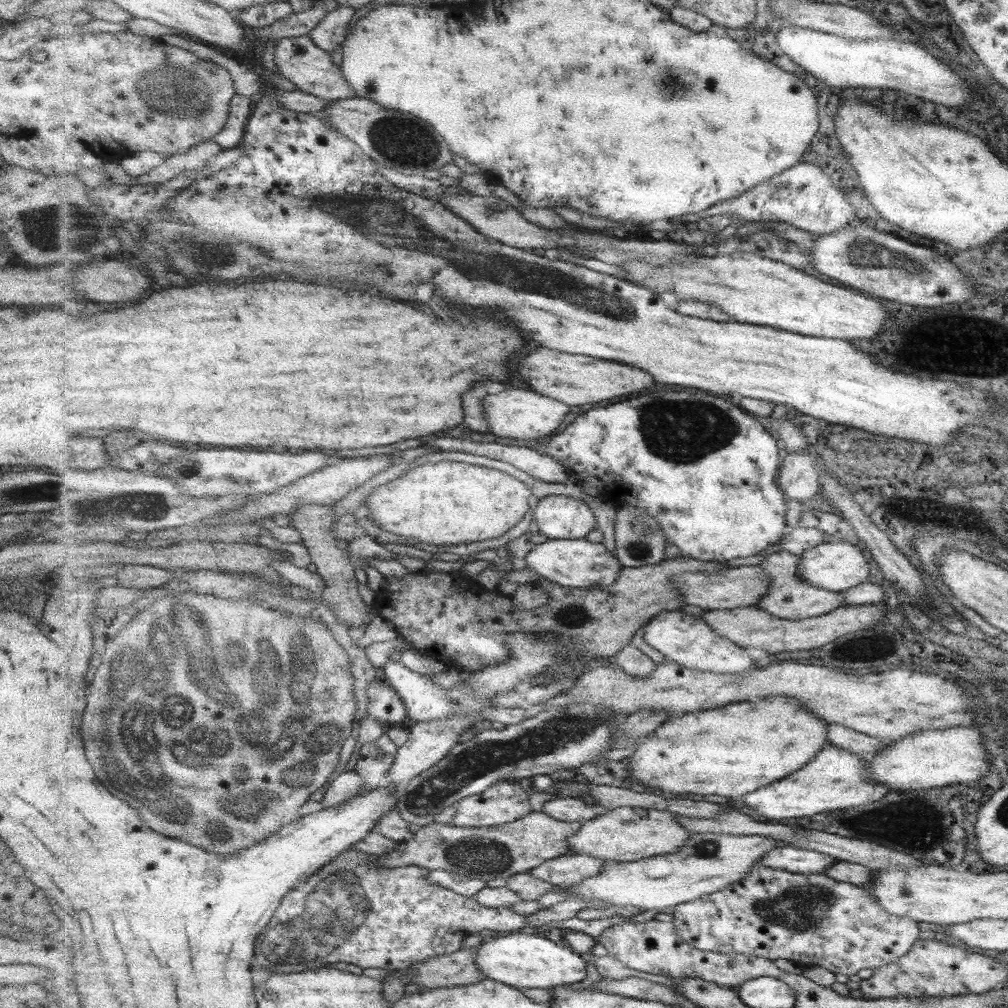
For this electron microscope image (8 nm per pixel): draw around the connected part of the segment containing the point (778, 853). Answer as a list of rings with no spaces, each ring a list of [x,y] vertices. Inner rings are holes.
[[[783,844],[772,848],[763,858],[765,866],[799,874],[826,874],[826,869],[835,864],[838,858],[816,850],[807,850]]]

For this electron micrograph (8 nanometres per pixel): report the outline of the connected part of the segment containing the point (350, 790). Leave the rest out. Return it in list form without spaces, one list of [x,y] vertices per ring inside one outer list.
[[[353,771],[343,772],[329,783],[330,789],[325,793],[322,800],[323,810],[337,808],[344,801],[358,796],[364,790],[365,782],[359,774]]]

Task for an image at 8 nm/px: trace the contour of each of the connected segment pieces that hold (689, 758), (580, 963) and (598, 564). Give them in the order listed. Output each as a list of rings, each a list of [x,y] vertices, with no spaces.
[[[787,697],[673,715],[628,756],[630,774],[664,792],[743,797],[781,780],[831,744],[828,722]]]
[[[511,932],[508,936],[495,939],[486,939],[475,949],[478,950],[476,958],[478,967],[486,974],[486,978],[496,980],[497,982],[507,983],[509,986],[521,988],[544,988],[550,989],[563,985],[575,984],[578,986],[587,978],[587,964],[589,961],[586,957],[574,951],[571,947],[558,946],[555,942],[547,940],[541,935],[531,935],[526,932]]]
[[[550,539],[538,545],[526,556],[529,568],[541,577],[571,588],[591,588],[597,585],[611,586],[622,574],[622,562],[613,556],[603,544],[585,539]]]

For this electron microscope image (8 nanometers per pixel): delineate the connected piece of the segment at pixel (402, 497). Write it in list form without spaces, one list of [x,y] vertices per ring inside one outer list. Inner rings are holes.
[[[444,460],[437,464],[419,465],[419,468],[407,472],[405,476],[397,478],[379,486],[373,494],[368,496],[366,506],[369,510],[368,518],[373,519],[384,531],[392,532],[405,539],[412,540],[413,544],[455,546],[457,544],[473,544],[492,538],[499,538],[519,524],[534,506],[534,491],[522,480],[511,474],[495,470],[487,466],[467,464],[467,462],[451,462]]]

